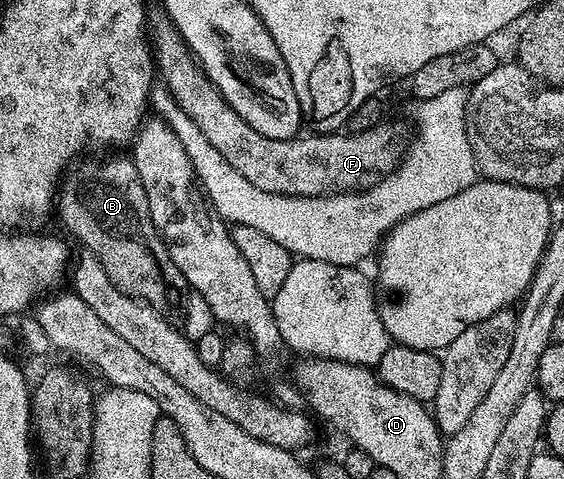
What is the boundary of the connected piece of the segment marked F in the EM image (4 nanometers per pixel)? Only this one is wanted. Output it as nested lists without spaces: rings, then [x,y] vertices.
[[[161,17],[154,27],[152,24],[151,43],[155,48],[156,70],[160,76],[162,73],[164,86],[172,93],[176,103],[195,121],[199,129],[203,129],[207,141],[211,141],[211,145],[215,145],[215,149],[223,153],[223,158],[227,160],[227,165],[231,165],[231,169],[243,173],[243,177],[247,177],[251,185],[267,193],[319,197],[320,195],[346,195],[348,191],[366,191],[368,187],[373,187],[380,179],[386,179],[392,171],[396,171],[407,154],[411,142],[410,132],[409,135],[405,132],[403,124],[389,123],[390,121],[382,121],[377,127],[352,133],[308,133],[309,135],[302,134],[295,139],[263,137],[263,133],[259,133],[259,129],[251,129],[251,125],[247,125],[247,121],[243,121],[243,117],[239,117],[239,113],[231,109],[223,93],[215,89],[215,85],[205,76],[193,52],[189,50],[183,37],[168,18]]]

